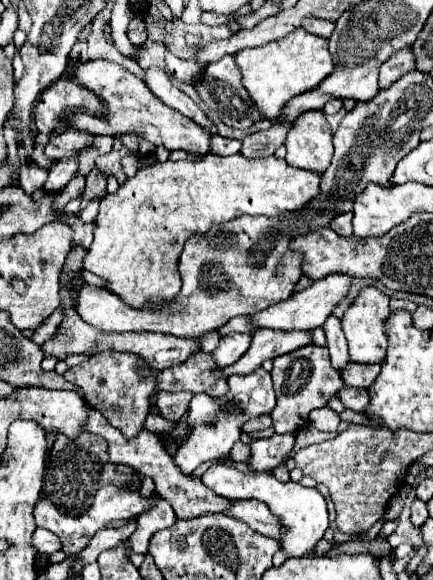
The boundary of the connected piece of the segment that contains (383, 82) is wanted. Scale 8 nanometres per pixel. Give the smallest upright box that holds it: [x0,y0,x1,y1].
[379,47,415,89]

